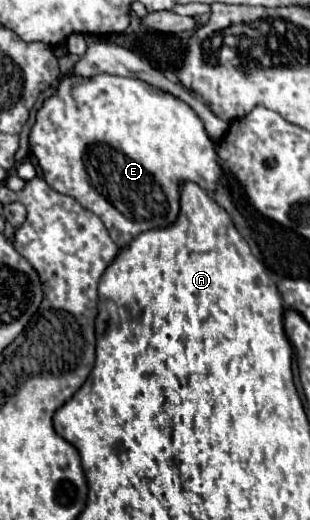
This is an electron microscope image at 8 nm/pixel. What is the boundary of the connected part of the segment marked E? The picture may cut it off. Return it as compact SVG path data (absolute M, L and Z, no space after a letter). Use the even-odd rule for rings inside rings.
M65 74L61 80L59 80L59 86L57 86L57 92L53 96L49 96L41 110L37 112L37 120L33 124L33 130L29 134L29 150L35 154L35 158L39 160L39 166L43 170L43 178L47 180L47 184L61 192L61 194L67 194L71 198L75 198L83 208L95 212L105 228L109 230L113 242L123 248L127 246L137 234L145 232L145 230L151 230L151 228L159 228L159 226L167 226L171 222L175 222L177 214L179 214L179 186L183 180L191 180L191 182L197 182L201 188L205 190L215 190L217 186L217 180L221 178L221 166L217 162L217 154L215 154L215 148L213 148L213 142L209 140L205 128L203 128L203 122L201 118L179 98L175 98L173 94L157 88L157 86L151 86L143 80L137 80L137 78L129 78L129 76L115 76L115 74L97 74L97 76L91 76L91 78L83 78L79 74Z

